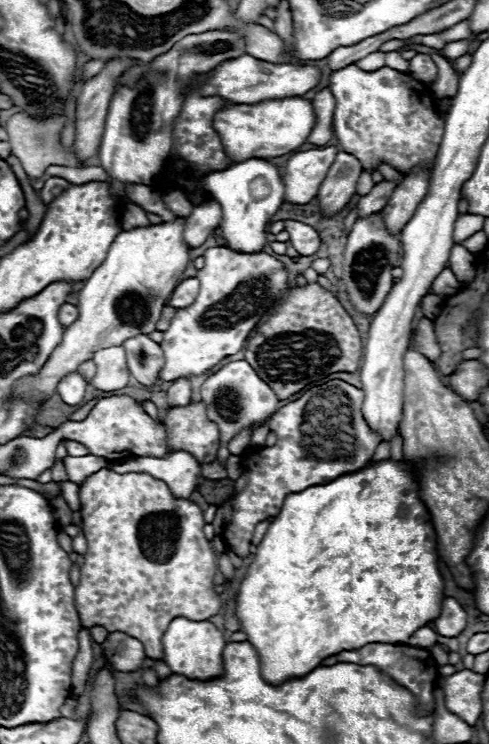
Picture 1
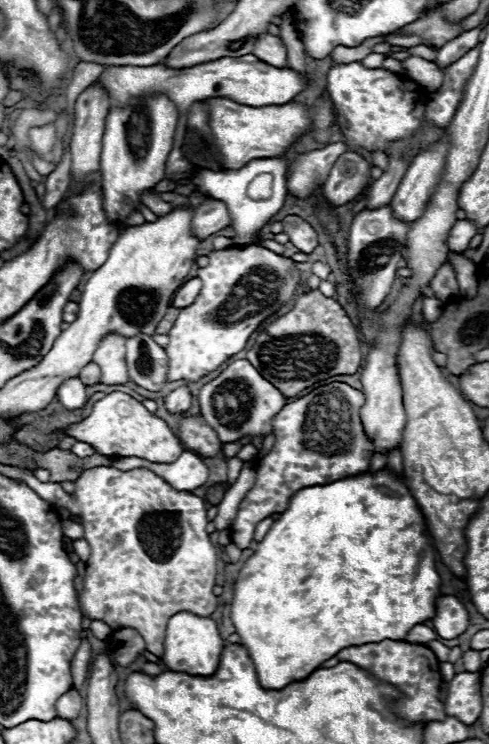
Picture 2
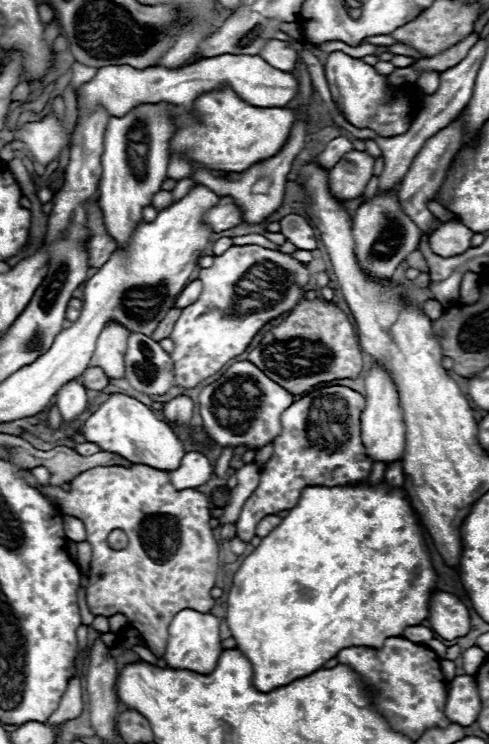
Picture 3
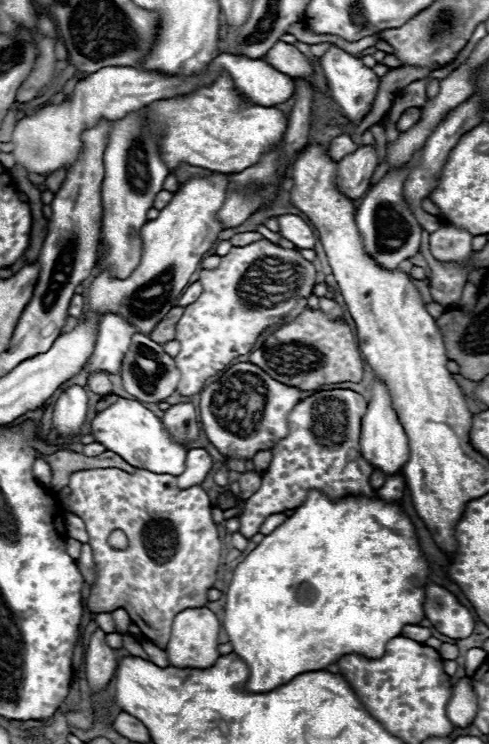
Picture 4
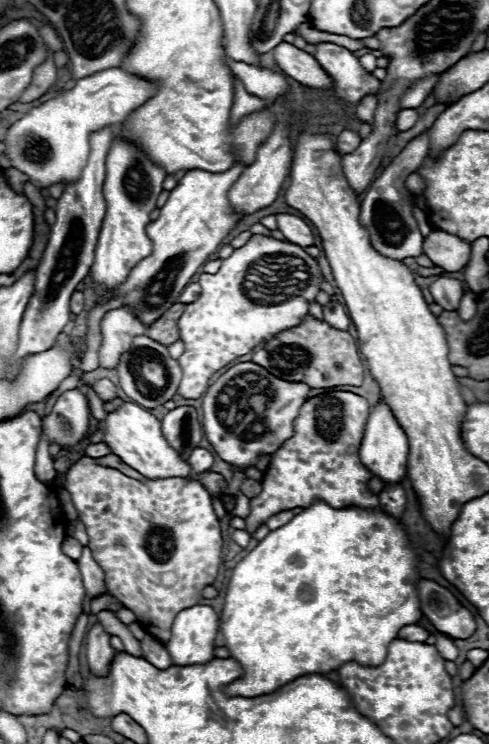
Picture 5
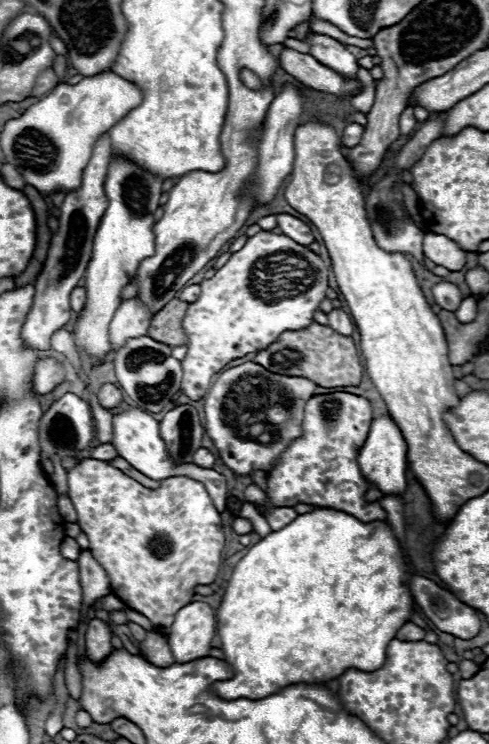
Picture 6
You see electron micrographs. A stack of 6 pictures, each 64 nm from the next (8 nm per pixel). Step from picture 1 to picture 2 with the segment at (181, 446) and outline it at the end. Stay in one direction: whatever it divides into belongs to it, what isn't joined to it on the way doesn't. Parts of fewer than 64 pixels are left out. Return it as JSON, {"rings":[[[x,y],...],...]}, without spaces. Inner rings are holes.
{"rings":[[[182,416],[178,438],[184,450],[196,450],[204,458],[216,456],[218,450],[222,448],[222,444],[218,442],[218,436],[214,434],[214,430],[210,430],[210,426],[206,426],[202,416],[196,416],[196,418]]]}

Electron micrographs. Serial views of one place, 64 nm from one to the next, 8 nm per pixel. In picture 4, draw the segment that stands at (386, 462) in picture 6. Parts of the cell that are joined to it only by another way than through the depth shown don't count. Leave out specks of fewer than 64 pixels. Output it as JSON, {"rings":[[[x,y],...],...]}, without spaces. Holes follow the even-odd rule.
{"rings":[[[374,380],[372,400],[368,402],[368,410],[362,418],[362,438],[360,438],[360,454],[370,462],[374,468],[382,470],[386,476],[400,474],[402,466],[408,462],[408,438],[398,420],[398,414],[392,408],[390,394],[382,380]]]}

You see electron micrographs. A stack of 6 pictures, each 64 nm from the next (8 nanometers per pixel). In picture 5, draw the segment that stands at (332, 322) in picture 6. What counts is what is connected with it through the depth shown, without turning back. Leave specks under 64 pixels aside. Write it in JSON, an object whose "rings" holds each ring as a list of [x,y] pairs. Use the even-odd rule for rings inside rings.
{"rings":[[[330,302],[328,306],[322,308],[324,310],[324,320],[334,326],[336,330],[344,330],[348,332],[350,330],[350,316],[346,314],[346,308],[338,302]]]}

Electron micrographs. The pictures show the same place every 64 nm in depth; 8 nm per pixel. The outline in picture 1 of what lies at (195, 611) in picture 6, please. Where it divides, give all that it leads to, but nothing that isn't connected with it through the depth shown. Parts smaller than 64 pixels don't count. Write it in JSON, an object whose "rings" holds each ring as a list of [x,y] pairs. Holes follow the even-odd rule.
{"rings":[[[184,616],[174,618],[162,638],[164,662],[174,674],[184,674],[190,680],[210,680],[222,674],[222,650],[226,640],[222,632],[210,620],[188,620]]]}

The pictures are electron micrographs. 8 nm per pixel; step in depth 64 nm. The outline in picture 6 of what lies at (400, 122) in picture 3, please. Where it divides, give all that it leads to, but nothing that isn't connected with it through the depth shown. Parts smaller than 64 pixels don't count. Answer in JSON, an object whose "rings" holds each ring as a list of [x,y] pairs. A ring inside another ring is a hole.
{"rings":[[[314,32],[314,34],[306,34],[304,42],[310,46],[310,54],[318,58],[318,62],[322,62],[324,66],[330,66],[332,70],[346,76],[356,76],[358,60],[338,40]]]}

